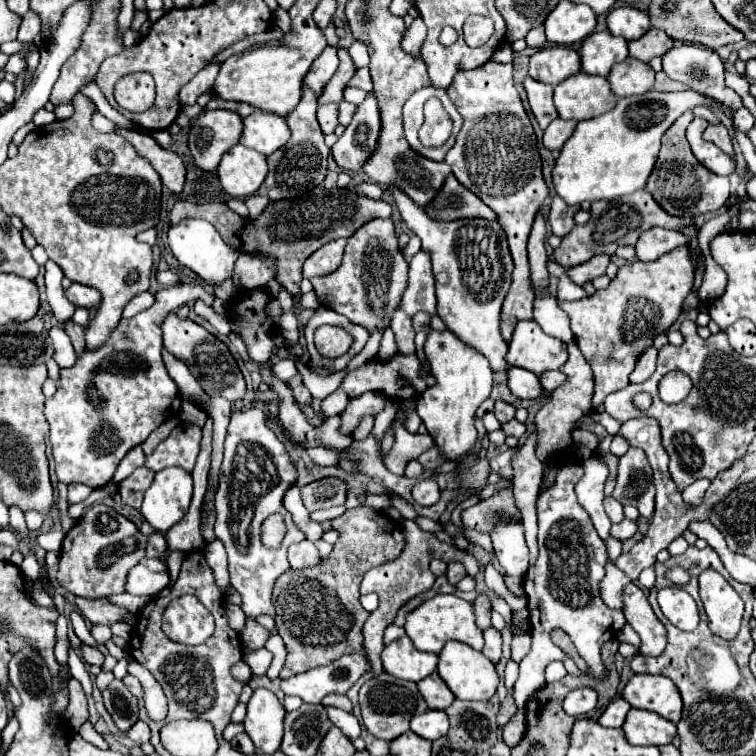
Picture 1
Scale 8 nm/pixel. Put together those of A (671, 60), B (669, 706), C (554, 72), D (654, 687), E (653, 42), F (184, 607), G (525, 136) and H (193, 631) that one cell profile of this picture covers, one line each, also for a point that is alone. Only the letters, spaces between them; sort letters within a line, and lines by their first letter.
A
B D
C
E
F H
G

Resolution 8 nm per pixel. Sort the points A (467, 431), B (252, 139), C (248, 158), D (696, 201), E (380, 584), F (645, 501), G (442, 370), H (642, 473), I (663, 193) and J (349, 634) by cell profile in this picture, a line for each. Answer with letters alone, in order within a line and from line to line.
A G
B
C
D I
E
F H
J

